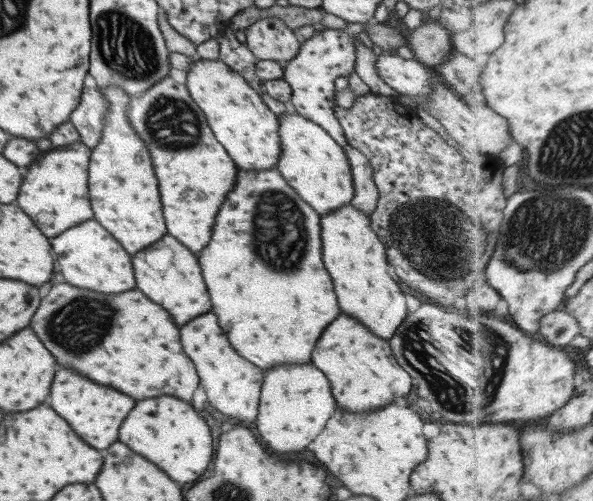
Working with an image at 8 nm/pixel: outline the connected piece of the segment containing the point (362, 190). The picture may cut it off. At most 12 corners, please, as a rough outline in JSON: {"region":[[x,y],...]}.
{"region":[[351,145],[343,151],[353,184],[350,203],[370,215],[378,199],[367,157]]}

